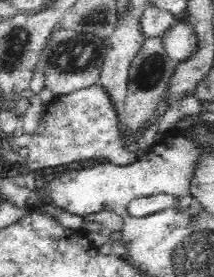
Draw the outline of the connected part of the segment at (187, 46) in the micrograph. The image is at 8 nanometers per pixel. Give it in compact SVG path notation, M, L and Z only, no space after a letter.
M176 22L159 36L167 55L175 62L183 61L196 48L196 35L188 23Z

